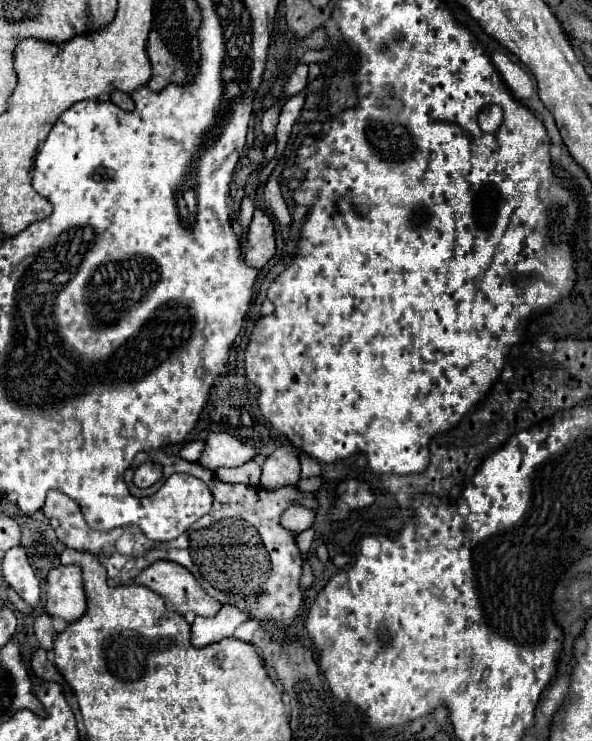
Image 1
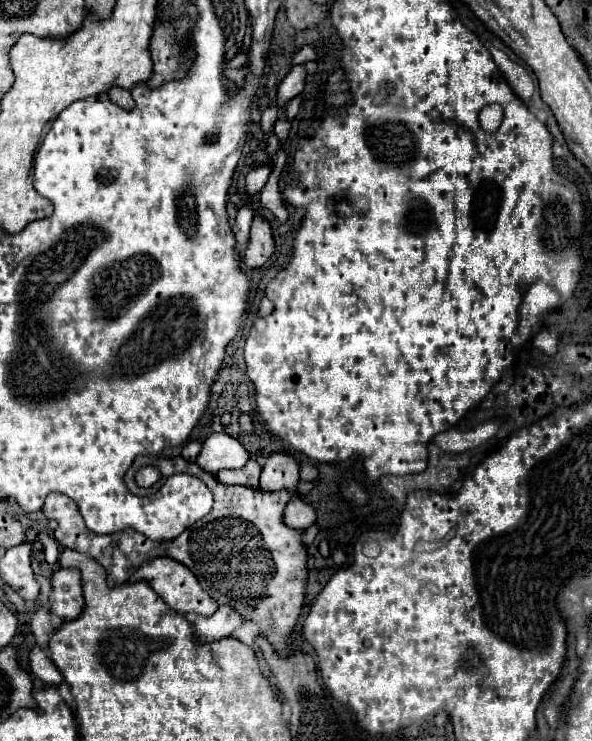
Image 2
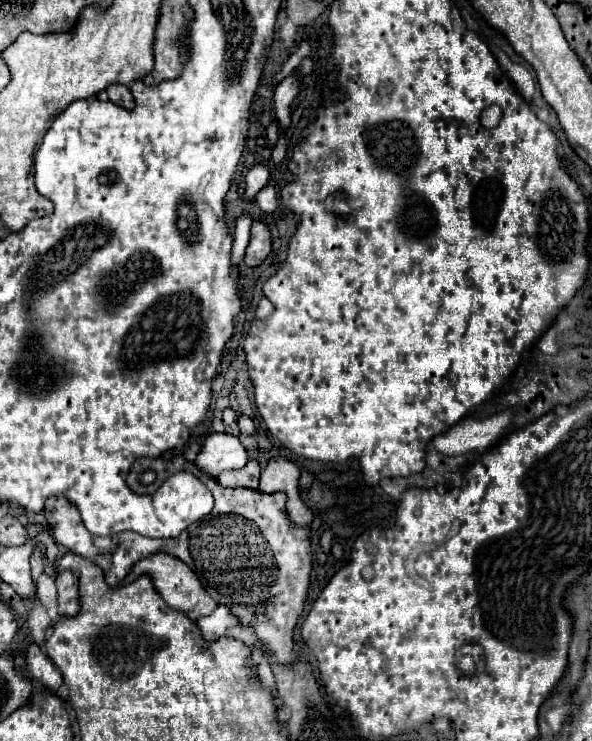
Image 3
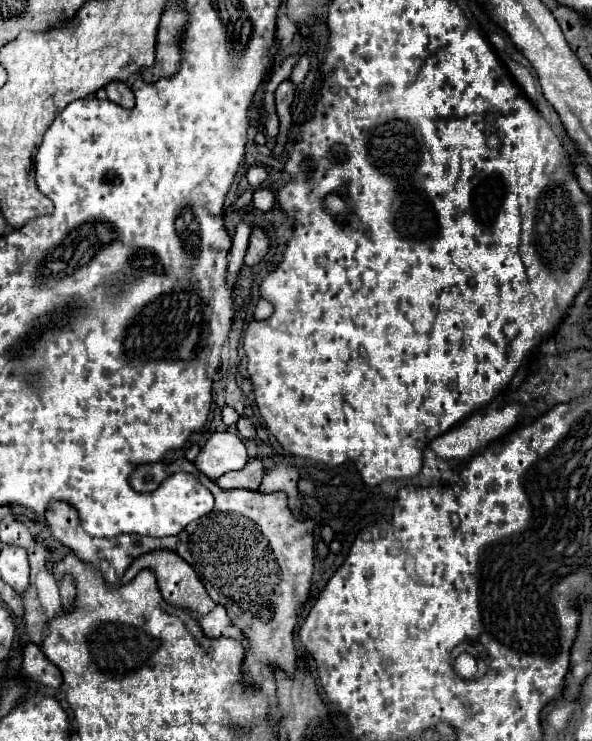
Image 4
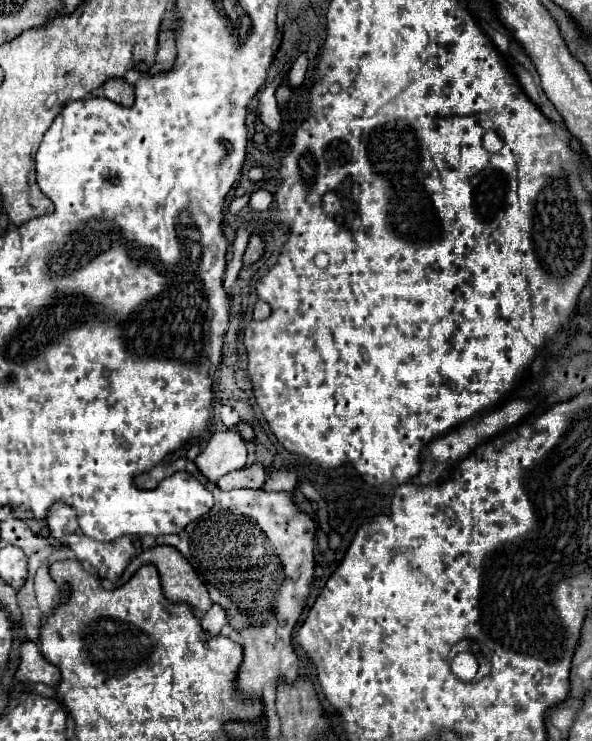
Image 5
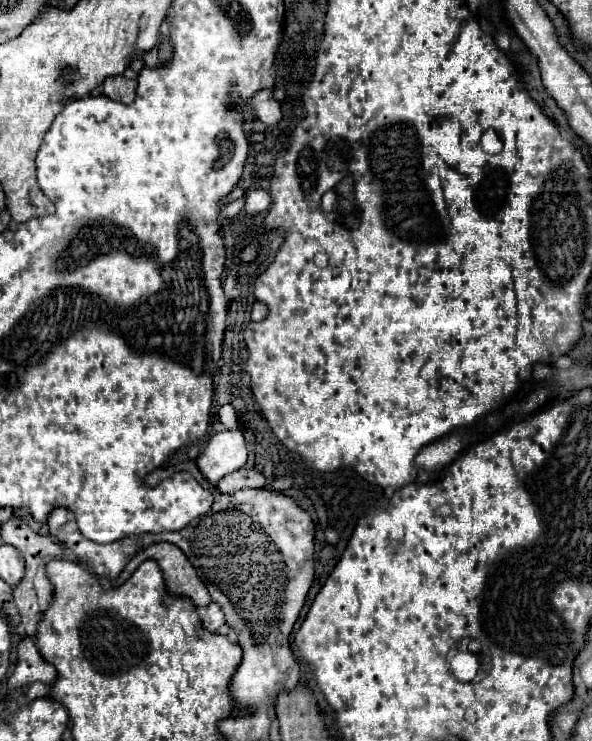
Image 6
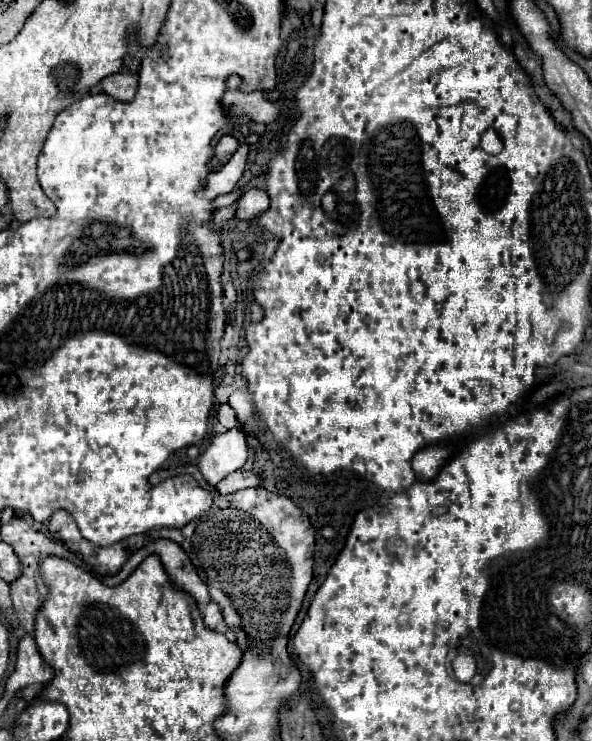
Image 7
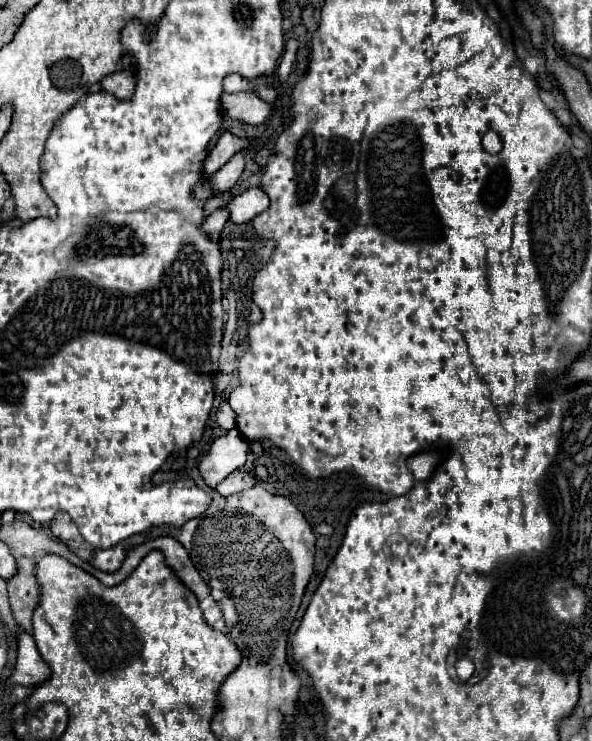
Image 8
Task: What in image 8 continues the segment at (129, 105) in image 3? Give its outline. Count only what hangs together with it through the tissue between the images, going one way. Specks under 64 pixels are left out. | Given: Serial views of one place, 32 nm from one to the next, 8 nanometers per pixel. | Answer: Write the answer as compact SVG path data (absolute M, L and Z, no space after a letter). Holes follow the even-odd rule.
M118 70L114 74L108 74L100 84L102 84L102 90L118 96L120 100L128 100L134 92L136 76L128 70Z

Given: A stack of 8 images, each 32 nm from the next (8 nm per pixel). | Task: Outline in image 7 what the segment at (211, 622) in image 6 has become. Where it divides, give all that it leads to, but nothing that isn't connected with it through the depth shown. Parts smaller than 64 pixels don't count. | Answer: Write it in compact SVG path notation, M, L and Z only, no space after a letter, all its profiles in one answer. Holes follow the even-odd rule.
M210 602L204 610L204 622L208 628L216 628L216 624L222 620L222 610L218 608L216 602Z

